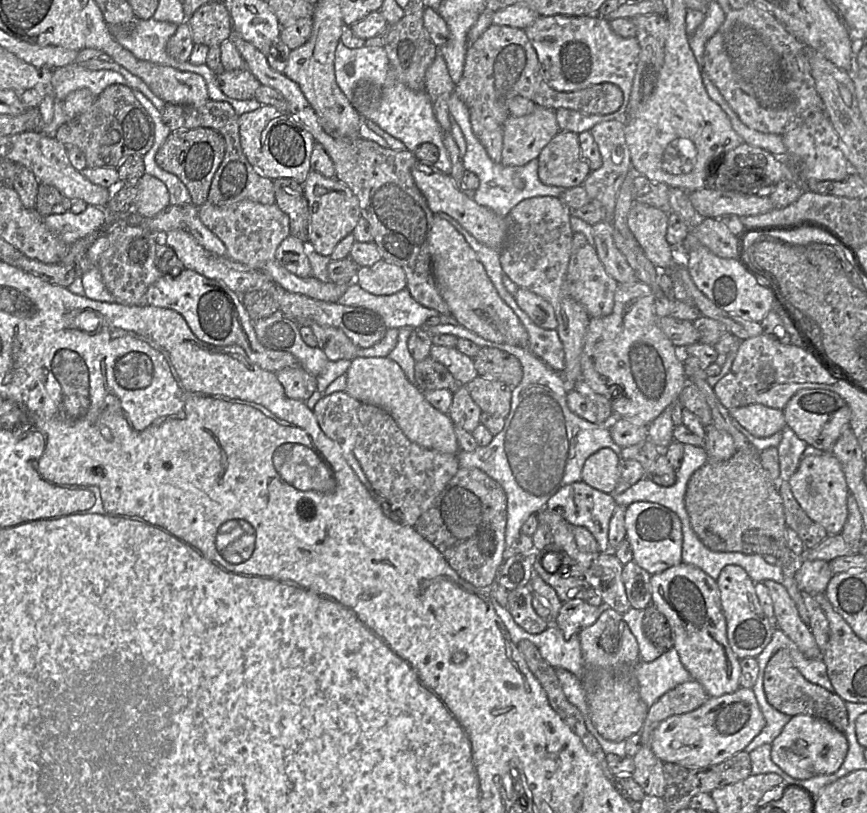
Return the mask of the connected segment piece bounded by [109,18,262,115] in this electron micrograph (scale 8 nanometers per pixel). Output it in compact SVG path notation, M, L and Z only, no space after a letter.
M135 18L133 21L123 25L109 26L110 33L117 43L130 51L137 59L152 62L159 65L173 67L180 71L193 72L203 77L207 86L208 99L214 101L224 101L229 103L238 115L252 112L262 106L256 99L237 100L226 96L218 87L216 73L213 72L205 63L194 65L189 61L178 62L166 51L166 44L170 37L175 33L177 25L170 22L156 21L154 19L141 20Z

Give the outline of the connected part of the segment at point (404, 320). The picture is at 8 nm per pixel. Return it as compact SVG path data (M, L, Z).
M353 282L338 303L372 310L384 320L388 328L425 327L429 318L441 315L418 303L407 288L391 295L374 295Z

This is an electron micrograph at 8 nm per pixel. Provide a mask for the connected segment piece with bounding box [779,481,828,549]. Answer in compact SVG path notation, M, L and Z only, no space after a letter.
M782 481L779 487L787 527L794 530L801 539L804 549L814 548L827 538L826 530L810 519L793 496L789 481Z

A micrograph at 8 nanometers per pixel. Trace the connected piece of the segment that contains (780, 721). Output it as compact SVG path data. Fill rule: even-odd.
M764 671L759 673L760 677L756 680L752 690L764 716L765 726L762 731L745 747L744 751L747 753L752 752L761 745L771 744L773 740L781 733L783 727L792 718L789 715L779 712L767 702L763 688Z

